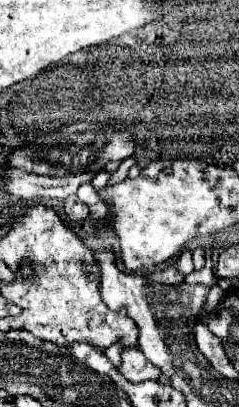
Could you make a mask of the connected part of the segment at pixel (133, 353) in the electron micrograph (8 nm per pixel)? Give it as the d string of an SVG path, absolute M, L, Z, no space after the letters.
M128 347L122 353L122 367L120 373L130 381L130 383L142 383L142 381L156 381L160 377L158 367L154 367L146 355L140 351L140 347Z

